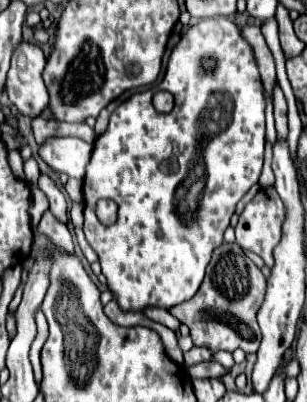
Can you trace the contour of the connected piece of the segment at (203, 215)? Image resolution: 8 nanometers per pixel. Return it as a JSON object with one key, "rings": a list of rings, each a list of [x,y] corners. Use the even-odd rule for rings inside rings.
{"rings":[[[208,17],[200,19],[196,25],[190,25],[188,31],[182,35],[178,45],[172,49],[168,65],[166,65],[166,77],[148,91],[132,95],[128,101],[120,103],[114,113],[110,115],[108,129],[98,135],[92,151],[92,159],[86,169],[84,177],[84,197],[86,197],[86,209],[84,209],[84,233],[90,243],[90,247],[98,253],[102,273],[108,279],[108,289],[112,291],[114,299],[124,311],[144,311],[146,307],[174,307],[182,301],[188,301],[194,297],[198,291],[202,279],[204,279],[204,269],[212,257],[212,251],[222,243],[222,235],[226,227],[230,225],[230,217],[236,211],[236,203],[248,193],[248,189],[258,183],[260,173],[262,173],[262,159],[264,159],[264,143],[266,143],[266,121],[264,121],[264,109],[266,109],[266,99],[264,99],[264,89],[262,89],[262,79],[260,71],[254,59],[254,51],[250,43],[242,37],[238,25],[230,21],[228,17]],[[156,91],[170,91],[174,95],[174,109],[170,113],[158,113],[152,105],[152,95]],[[102,197],[110,197],[118,205],[118,219],[114,225],[102,225],[94,213],[96,203]]]}

